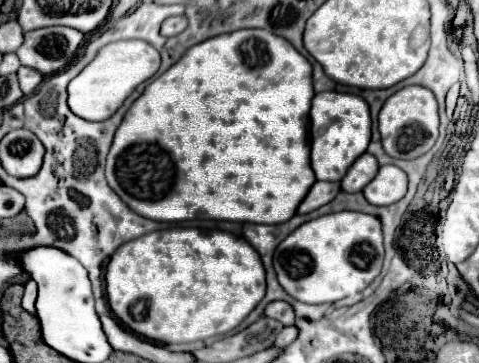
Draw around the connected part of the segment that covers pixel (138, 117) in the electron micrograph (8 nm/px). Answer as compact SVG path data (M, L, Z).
M239 29L223 37L211 37L199 45L193 45L171 69L167 69L161 77L153 79L145 87L141 97L129 107L129 111L125 113L115 133L113 145L107 155L107 163L105 163L107 183L129 209L153 221L213 219L213 221L267 223L267 225L285 223L295 215L297 205L307 195L307 189L311 189L311 185L315 183L311 165L307 161L307 149L309 149L307 121L309 121L309 107L311 107L313 95L315 93L313 93L313 81L311 81L311 63L297 49L291 49L291 45L287 45L287 41L283 41L281 37L275 37L263 29Z

